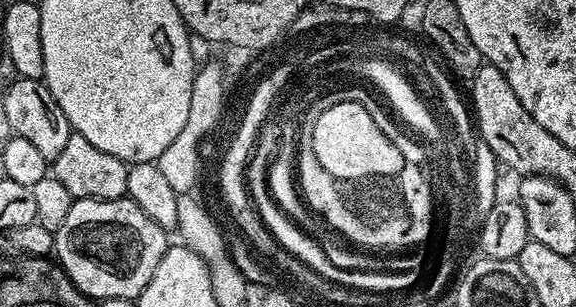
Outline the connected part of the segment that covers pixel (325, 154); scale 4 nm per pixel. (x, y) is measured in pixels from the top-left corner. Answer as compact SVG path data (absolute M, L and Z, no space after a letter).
M357 99L340 101L323 112L319 123L315 123L314 149L324 170L341 183L360 177L389 179L407 165L399 147L376 126L368 108Z

